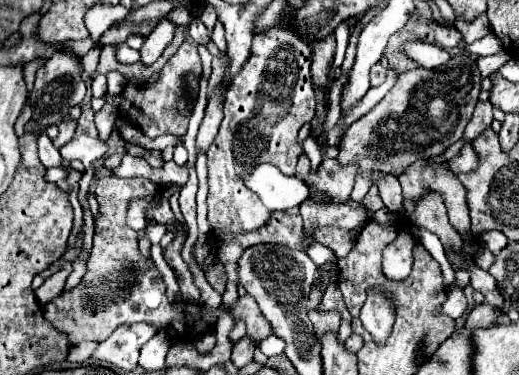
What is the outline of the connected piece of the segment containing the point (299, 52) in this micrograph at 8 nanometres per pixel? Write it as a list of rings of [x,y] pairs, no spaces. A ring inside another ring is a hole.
[[[287,24],[283,28],[275,28],[275,32],[267,32],[267,36],[255,36],[253,38],[253,54],[243,64],[241,72],[233,78],[227,90],[225,100],[225,116],[219,128],[219,134],[215,136],[213,144],[207,150],[207,170],[209,170],[209,194],[207,194],[207,222],[213,232],[213,236],[229,234],[237,236],[243,232],[253,232],[267,224],[271,218],[271,212],[263,208],[263,202],[255,192],[249,188],[243,188],[241,176],[255,168],[261,162],[269,162],[277,166],[285,176],[295,176],[295,166],[301,156],[301,146],[297,144],[297,132],[305,122],[311,122],[315,116],[315,92],[311,82],[311,46],[303,44]]]

